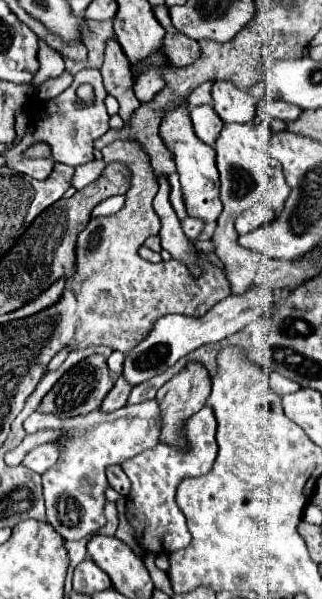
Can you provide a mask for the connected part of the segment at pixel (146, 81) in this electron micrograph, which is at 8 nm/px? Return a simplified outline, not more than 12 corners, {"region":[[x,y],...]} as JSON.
{"region":[[143,67],[135,79],[135,95],[151,101],[163,87],[153,67]]}

